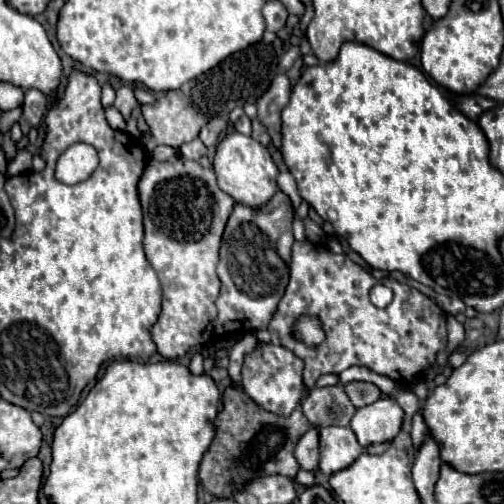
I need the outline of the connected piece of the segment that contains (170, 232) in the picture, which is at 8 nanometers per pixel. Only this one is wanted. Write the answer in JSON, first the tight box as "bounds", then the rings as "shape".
{"bounds":[138,158,236,360],"shape":[[[186,158],[174,164],[150,160],[138,190],[144,210],[146,258],[162,284],[162,314],[152,328],[152,338],[166,360],[176,360],[214,336],[214,302],[220,294],[220,278],[216,276],[218,250],[236,202],[218,188],[212,168],[202,168]]]}

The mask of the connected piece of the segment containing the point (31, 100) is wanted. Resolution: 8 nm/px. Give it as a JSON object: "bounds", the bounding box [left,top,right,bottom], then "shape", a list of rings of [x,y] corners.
{"bounds":[20,90,48,134],"shape":[[[28,90],[26,92],[24,112],[22,112],[22,118],[20,118],[20,126],[22,126],[24,134],[28,134],[30,128],[40,126],[44,112],[46,112],[46,106],[48,106],[48,98],[40,90]]]}

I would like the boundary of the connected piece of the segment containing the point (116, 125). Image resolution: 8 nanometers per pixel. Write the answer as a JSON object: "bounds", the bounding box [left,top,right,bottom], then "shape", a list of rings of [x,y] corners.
{"bounds":[105,106,127,131],"shape":[[[110,106],[105,109],[105,115],[110,126],[116,130],[124,131],[126,129],[127,123],[122,117],[121,113],[114,108],[114,106]]]}

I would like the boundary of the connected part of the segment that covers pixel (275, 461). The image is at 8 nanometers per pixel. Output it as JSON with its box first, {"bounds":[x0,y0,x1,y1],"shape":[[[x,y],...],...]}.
{"bounds":[200,386,310,498],"shape":[[[230,386],[224,392],[222,412],[216,416],[214,424],[216,438],[200,464],[202,488],[212,498],[234,498],[234,494],[238,490],[244,490],[254,478],[270,474],[282,474],[292,480],[296,478],[300,466],[294,458],[294,448],[300,436],[310,428],[300,408],[296,408],[292,416],[282,418],[278,414],[262,410],[240,388]]]}

